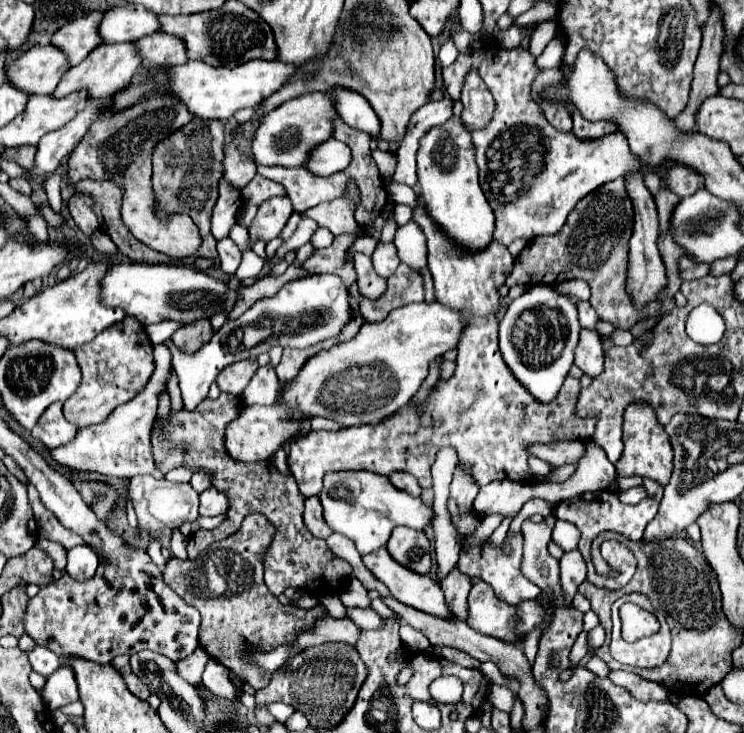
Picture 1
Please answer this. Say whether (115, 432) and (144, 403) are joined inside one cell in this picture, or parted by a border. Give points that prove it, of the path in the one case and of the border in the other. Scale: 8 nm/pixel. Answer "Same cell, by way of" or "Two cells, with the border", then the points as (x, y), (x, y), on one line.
Same cell, by way of (129, 416)

